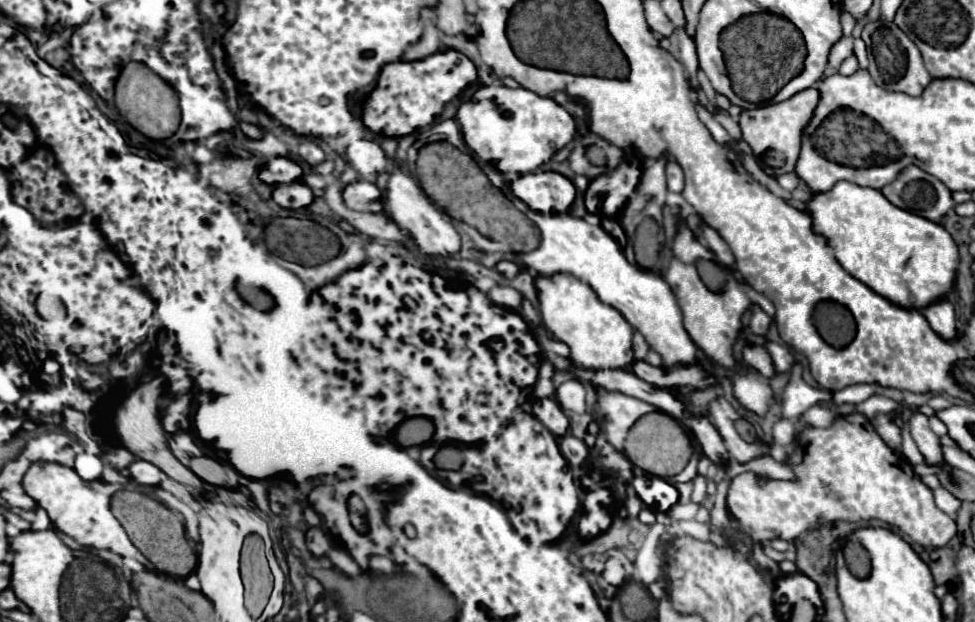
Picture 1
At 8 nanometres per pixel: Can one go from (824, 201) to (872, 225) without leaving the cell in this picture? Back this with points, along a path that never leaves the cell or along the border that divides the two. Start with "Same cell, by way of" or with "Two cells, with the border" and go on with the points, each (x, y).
Same cell, by way of (846, 217)

